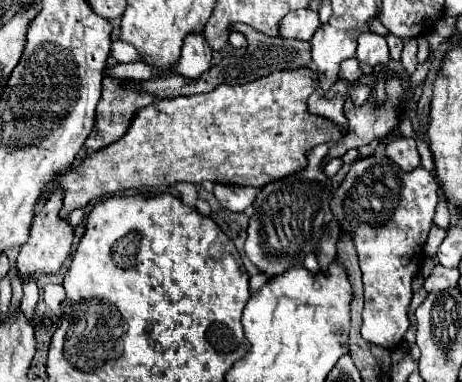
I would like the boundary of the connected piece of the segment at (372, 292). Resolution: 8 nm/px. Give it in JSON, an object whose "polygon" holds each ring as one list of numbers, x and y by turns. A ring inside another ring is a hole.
{"polygon":[[376,154,358,158,332,196,330,210,338,220,342,232,348,232,350,238,354,240,354,248,358,252,358,264,362,270,362,284,364,284,362,338,370,344,396,348,404,340,406,330,410,328,406,310,412,302,412,278,420,270,418,264,422,262,422,248,428,238,428,230,432,226,436,202,438,202,438,182,430,172,426,172,424,168,402,172,386,156]]}

